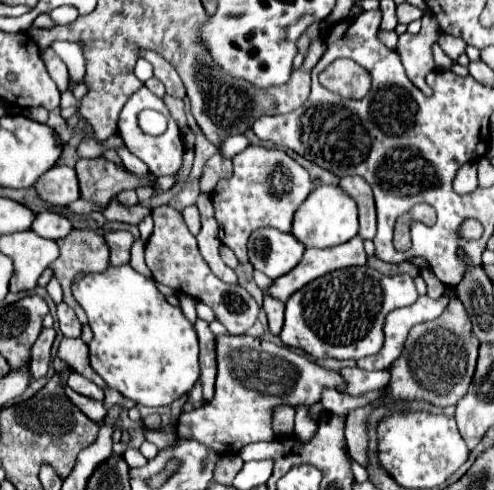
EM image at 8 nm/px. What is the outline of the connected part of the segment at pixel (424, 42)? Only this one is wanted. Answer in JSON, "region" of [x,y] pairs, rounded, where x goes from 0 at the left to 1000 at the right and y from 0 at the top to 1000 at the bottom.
{"region":[[[862,27],[854,35],[852,63],[844,71],[820,67],[808,76],[804,108],[812,112],[812,124],[820,133],[820,145],[840,178],[848,178],[860,194],[872,194],[872,178],[860,169],[860,153],[881,141],[872,92],[889,80],[893,59],[883,35],[874,27]]]}

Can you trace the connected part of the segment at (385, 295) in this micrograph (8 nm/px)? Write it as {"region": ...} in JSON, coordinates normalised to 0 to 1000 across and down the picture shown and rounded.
{"region":[[[698,545],[613,582],[581,610],[577,663],[565,684],[581,708],[601,708],[638,733],[731,733],[771,716],[779,684],[775,663],[783,639],[828,627],[844,610],[844,590],[828,561],[771,561],[735,545]]]}

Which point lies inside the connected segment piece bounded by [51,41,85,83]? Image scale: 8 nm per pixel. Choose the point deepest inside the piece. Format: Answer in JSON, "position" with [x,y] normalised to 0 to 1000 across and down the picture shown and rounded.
{"position":[144,108]}

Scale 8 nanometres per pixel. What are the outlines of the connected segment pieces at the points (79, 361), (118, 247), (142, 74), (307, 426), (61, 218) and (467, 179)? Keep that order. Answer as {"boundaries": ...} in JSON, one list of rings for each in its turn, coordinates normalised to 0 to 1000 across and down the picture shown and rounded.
{"boundaries":[[[[128,692],[119,704],[119,716],[115,716],[115,729],[136,737],[148,757],[172,765],[176,773],[184,773],[200,790],[215,788],[213,778],[180,745],[180,716],[172,712],[168,692]]],[[[229,471],[229,476],[217,476],[213,488],[225,508],[225,541],[237,545],[237,541],[261,537],[261,508],[273,492],[269,480],[257,471]]],[[[281,120],[277,133],[273,133],[273,153],[285,161],[285,165],[298,165],[310,157],[310,141],[306,141],[306,129],[302,124],[289,124]]],[[[601,827],[597,831],[601,847],[597,847],[597,892],[605,896],[626,896],[638,884],[638,859],[626,847],[626,831],[621,827]]],[[[87,431],[71,443],[71,455],[63,463],[71,476],[79,476],[91,488],[123,488],[136,484],[136,476],[144,476],[148,459],[132,439],[107,435],[107,431]]],[[[945,333],[929,345],[929,353],[917,369],[917,386],[933,398],[966,386],[966,333]]]]}

